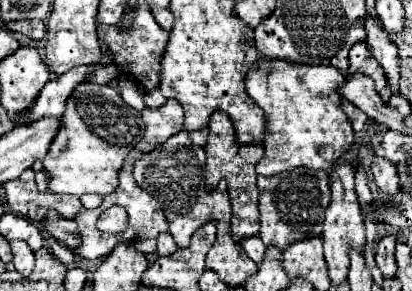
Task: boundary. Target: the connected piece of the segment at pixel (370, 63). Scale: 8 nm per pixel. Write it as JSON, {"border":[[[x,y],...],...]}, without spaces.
{"border":[[[360,42],[360,44],[354,44],[352,50],[350,50],[350,66],[348,66],[348,74],[356,72],[356,70],[362,70],[364,74],[368,74],[374,84],[376,84],[376,90],[382,92],[386,88],[386,76],[384,76],[384,70],[380,68],[380,64],[372,58],[370,50]]]}

